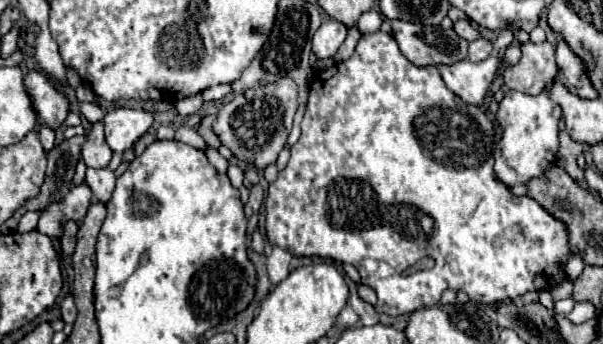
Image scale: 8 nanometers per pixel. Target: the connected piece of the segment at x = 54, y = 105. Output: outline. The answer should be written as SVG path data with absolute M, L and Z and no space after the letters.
M31 70L25 76L25 86L33 98L33 106L39 114L39 122L51 128L59 128L69 114L69 98L61 92L51 78L41 70Z

